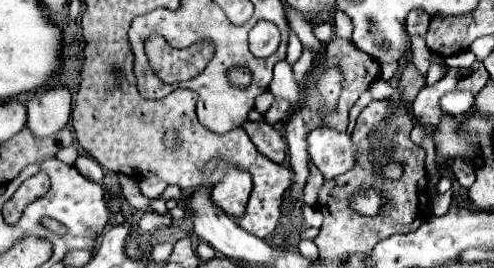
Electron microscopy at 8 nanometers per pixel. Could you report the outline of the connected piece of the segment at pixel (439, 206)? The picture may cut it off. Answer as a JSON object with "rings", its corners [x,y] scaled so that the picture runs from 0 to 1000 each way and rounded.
{"rings":[[[911,705],[899,724],[885,720],[879,735],[872,739],[870,754],[872,791],[885,810],[903,799],[915,754],[915,739],[917,739],[915,705]]]}

